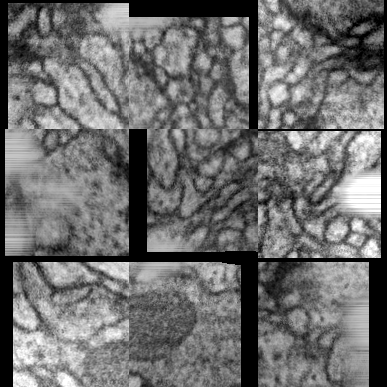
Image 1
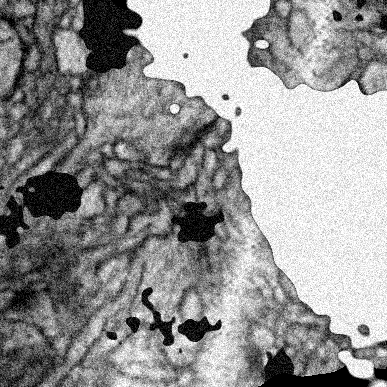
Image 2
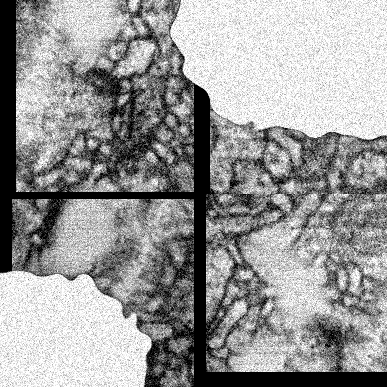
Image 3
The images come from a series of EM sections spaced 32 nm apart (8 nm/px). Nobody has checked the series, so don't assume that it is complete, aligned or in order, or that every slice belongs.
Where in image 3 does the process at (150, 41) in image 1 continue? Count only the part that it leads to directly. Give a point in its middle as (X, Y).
(115, 51)

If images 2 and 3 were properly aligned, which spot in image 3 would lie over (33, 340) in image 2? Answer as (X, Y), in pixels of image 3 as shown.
(357, 169)

